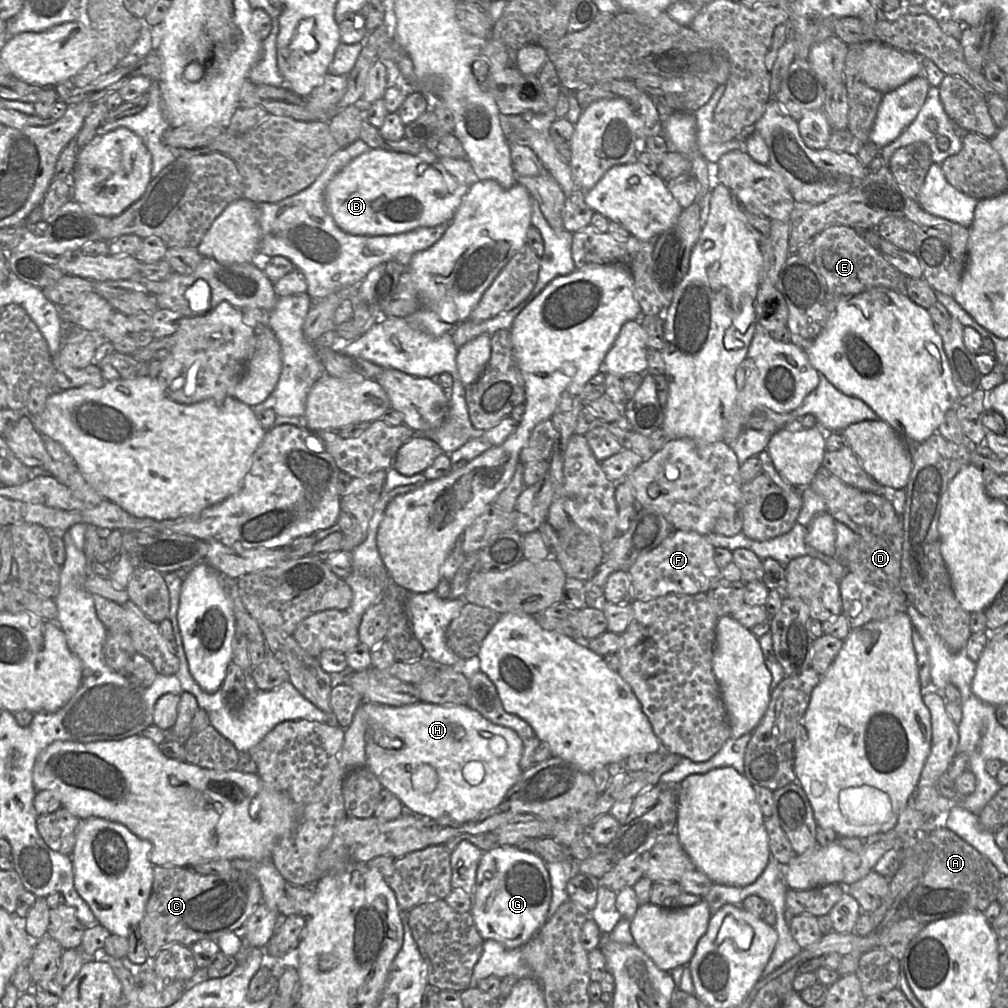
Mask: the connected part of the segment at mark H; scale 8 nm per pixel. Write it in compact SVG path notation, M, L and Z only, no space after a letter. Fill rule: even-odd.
M365 701L361 705L368 716L365 748L369 764L366 766L384 789L400 799L406 811L432 819L448 817L455 823L466 823L497 807L523 773L520 768L522 740L516 731L492 723L468 704L439 705L418 701L396 707ZM383 730L394 737L392 744L381 739ZM426 764L432 766L438 774L437 787L432 792L421 792L412 784L413 774Z

